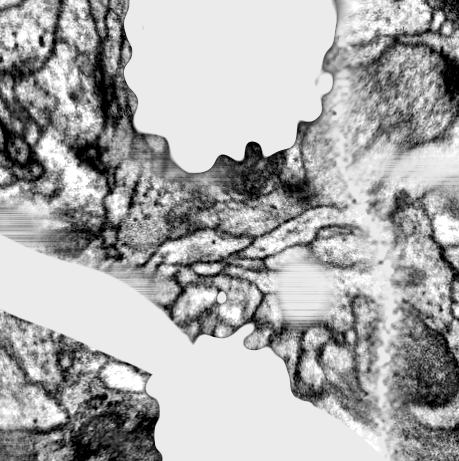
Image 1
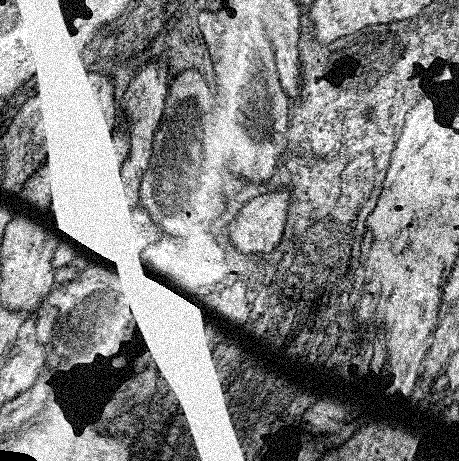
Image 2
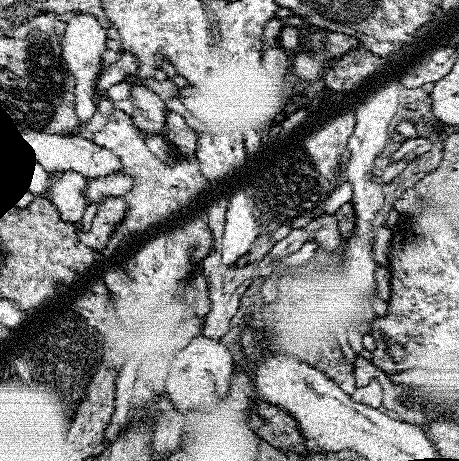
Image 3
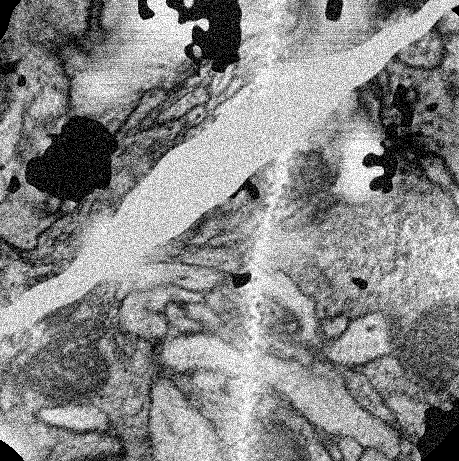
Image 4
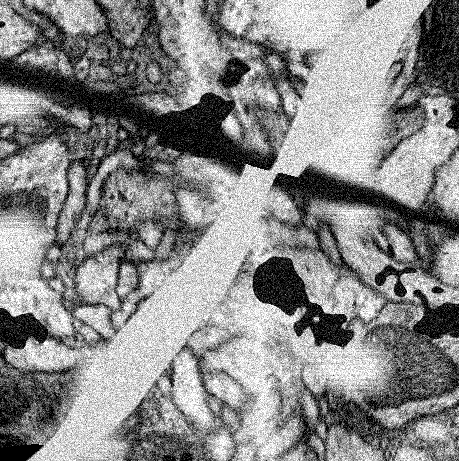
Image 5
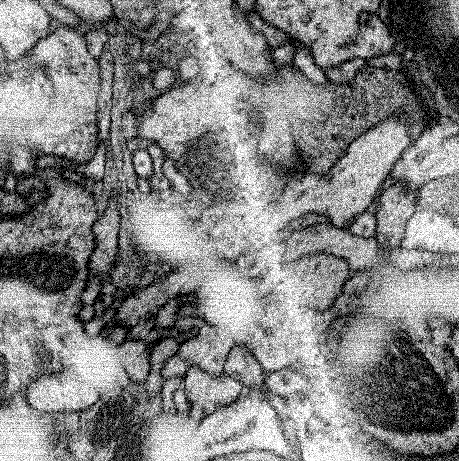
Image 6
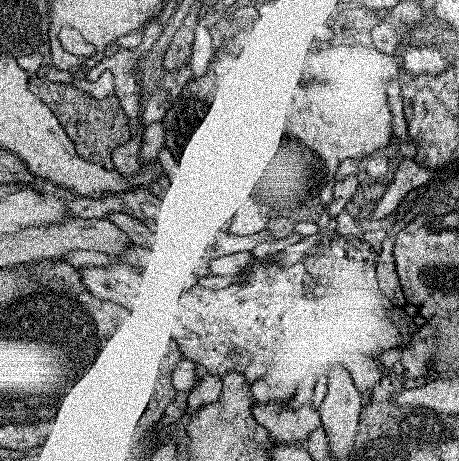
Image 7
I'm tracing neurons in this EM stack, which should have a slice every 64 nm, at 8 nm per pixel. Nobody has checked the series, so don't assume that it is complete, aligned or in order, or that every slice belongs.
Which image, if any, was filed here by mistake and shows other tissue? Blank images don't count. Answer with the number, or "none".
2

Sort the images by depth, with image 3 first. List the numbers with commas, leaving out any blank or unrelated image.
3, 7, 5, 6, 1, 4

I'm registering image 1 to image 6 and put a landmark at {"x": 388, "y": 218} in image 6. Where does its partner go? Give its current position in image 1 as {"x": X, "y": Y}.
{"x": 401, "y": 216}

